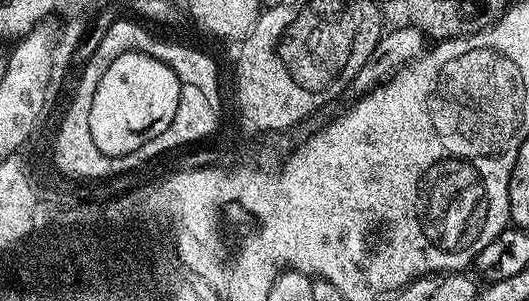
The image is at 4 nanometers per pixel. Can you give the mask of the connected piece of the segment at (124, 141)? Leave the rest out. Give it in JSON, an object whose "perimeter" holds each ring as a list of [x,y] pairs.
{"perimeter":[[[129,51],[121,57],[116,57],[111,67],[104,69],[100,85],[96,85],[96,94],[92,97],[94,115],[90,115],[88,129],[94,134],[94,139],[98,139],[98,147],[102,147],[102,151],[114,151],[114,155],[127,155],[152,141],[153,135],[159,135],[162,127],[167,127],[171,123],[176,115],[177,104],[179,104],[177,70],[142,51]]]}

